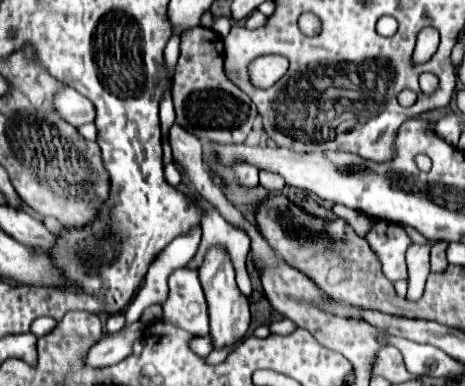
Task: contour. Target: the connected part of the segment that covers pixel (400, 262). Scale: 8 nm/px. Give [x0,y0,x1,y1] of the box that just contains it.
[366,218,412,282]

